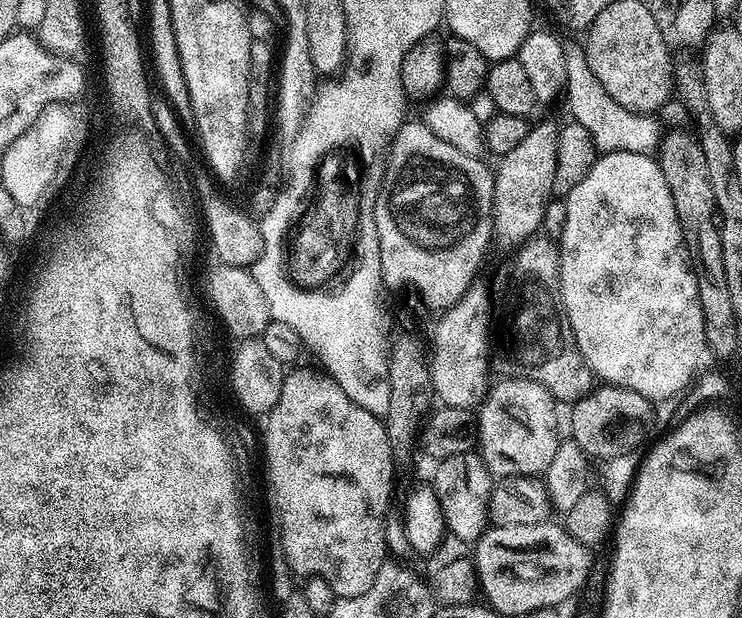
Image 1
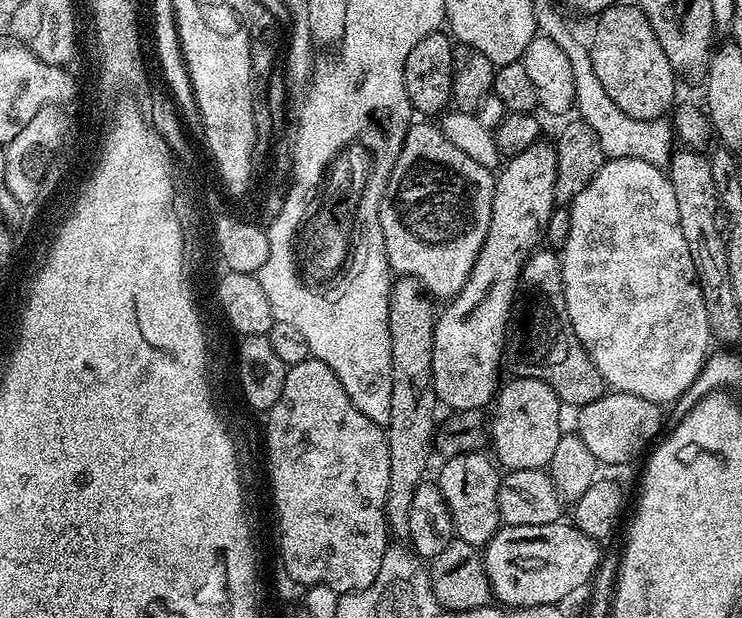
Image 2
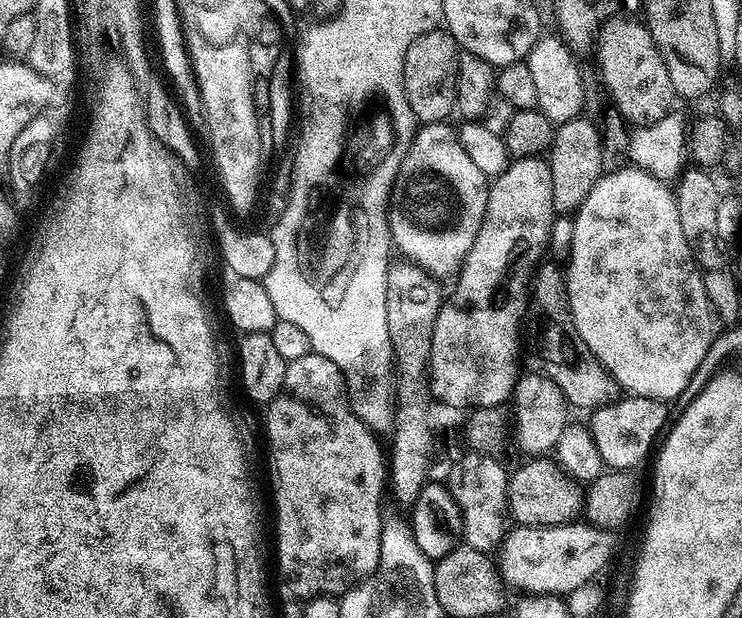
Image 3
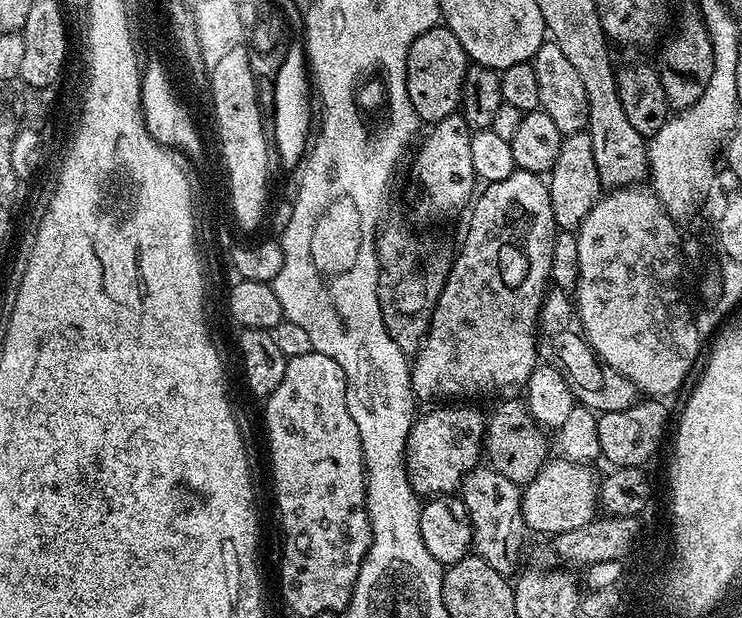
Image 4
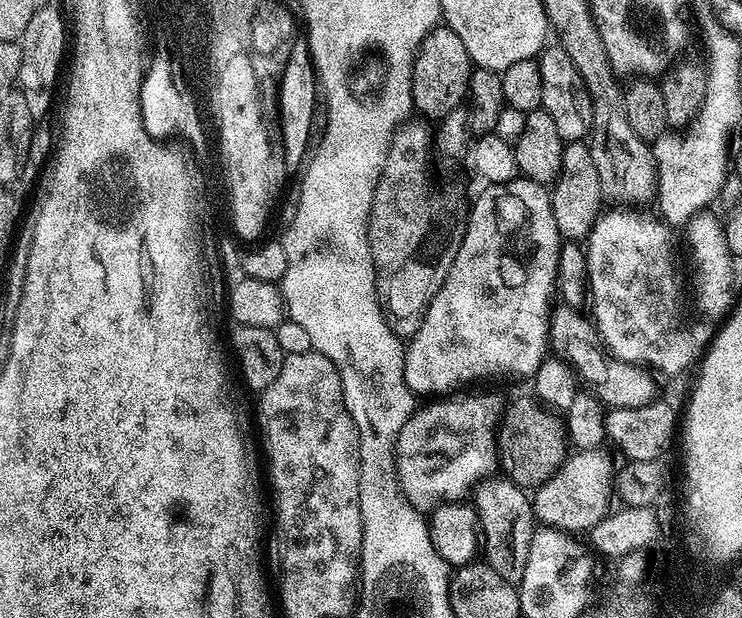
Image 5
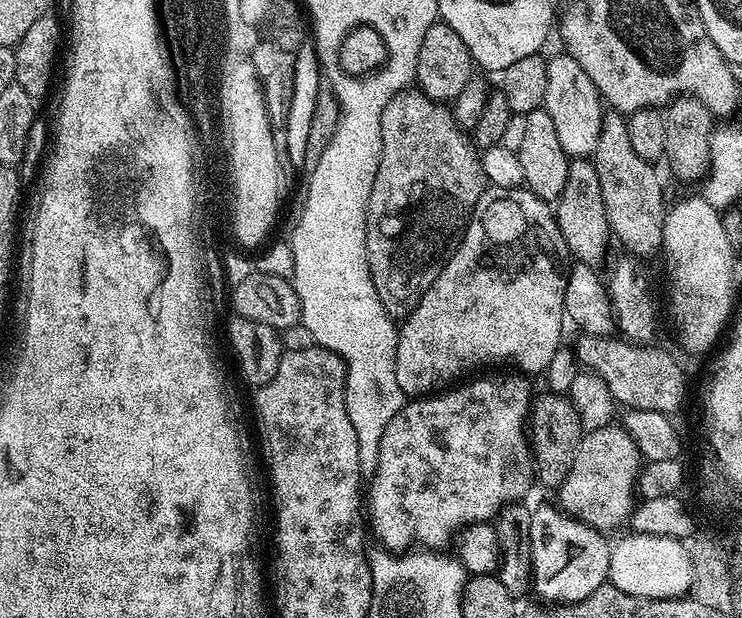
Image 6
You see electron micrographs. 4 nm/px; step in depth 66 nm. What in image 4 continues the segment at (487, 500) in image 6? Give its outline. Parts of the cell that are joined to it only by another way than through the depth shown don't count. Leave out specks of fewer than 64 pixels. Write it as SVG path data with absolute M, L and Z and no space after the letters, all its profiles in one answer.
M456 402L453 408L436 408L417 419L408 431L404 445L404 466L412 491L420 498L452 494L463 479L481 463L484 452L485 413L471 408L471 403Z

